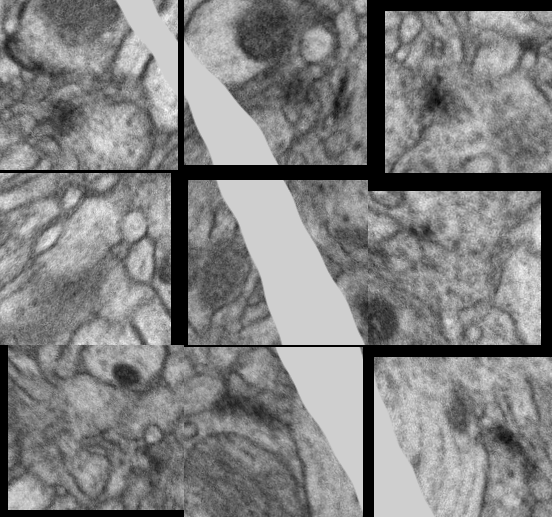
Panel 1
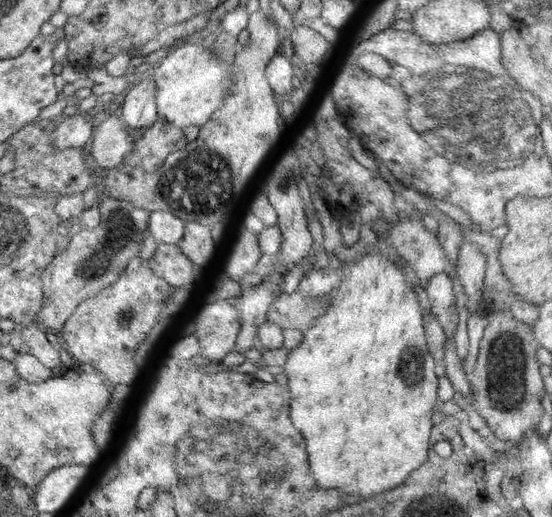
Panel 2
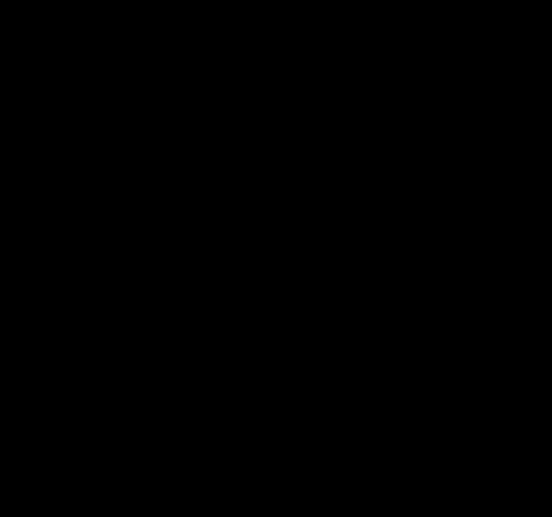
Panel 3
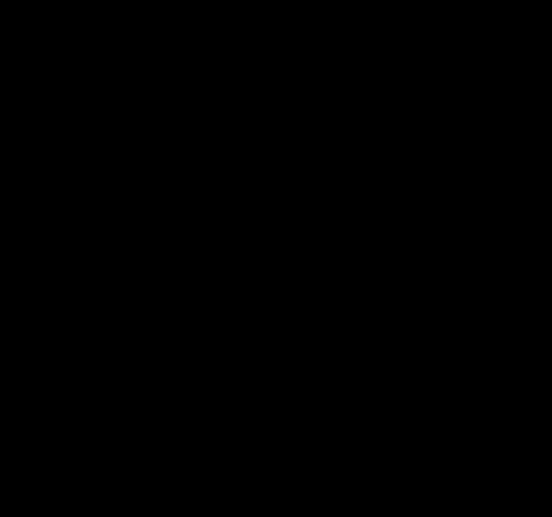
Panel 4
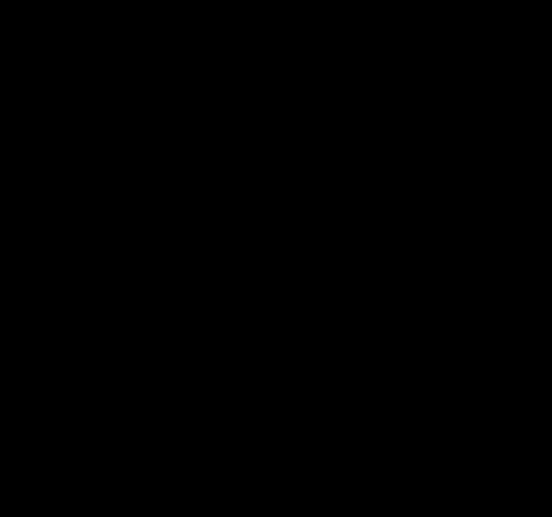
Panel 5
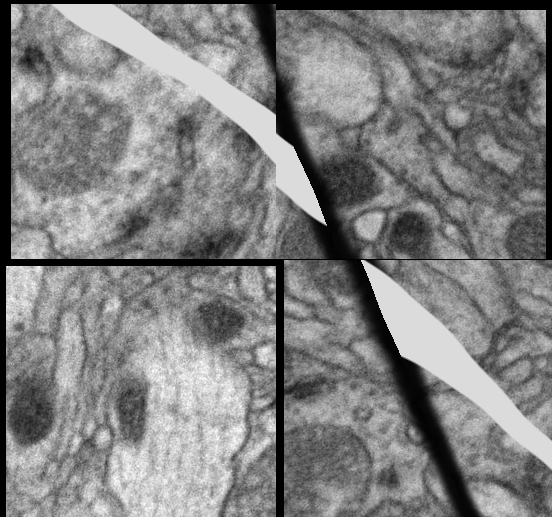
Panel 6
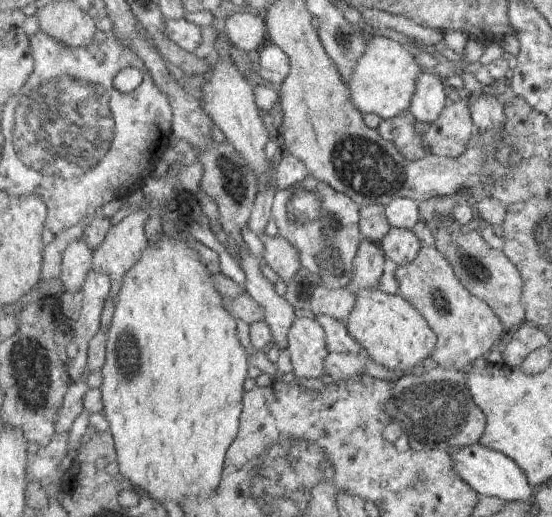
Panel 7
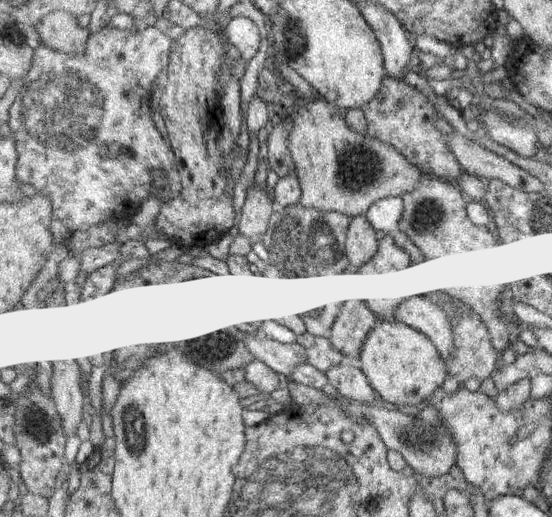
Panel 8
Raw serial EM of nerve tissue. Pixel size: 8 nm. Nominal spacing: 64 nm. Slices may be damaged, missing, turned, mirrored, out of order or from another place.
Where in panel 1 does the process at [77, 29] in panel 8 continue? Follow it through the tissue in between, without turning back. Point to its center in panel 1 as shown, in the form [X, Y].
[489, 61]

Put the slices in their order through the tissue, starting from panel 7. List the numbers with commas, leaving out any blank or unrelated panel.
7, 2, 6, 8, 1

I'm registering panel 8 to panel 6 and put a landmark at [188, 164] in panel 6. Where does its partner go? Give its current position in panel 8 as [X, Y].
[168, 148]

